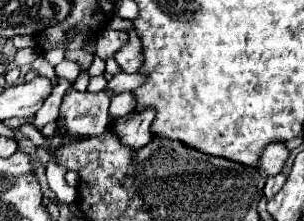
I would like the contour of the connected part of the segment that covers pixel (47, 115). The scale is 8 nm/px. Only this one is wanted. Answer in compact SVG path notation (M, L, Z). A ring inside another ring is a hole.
M57 77L57 86L44 101L42 107L35 114L34 126L41 130L46 124L55 122L58 119L62 98L65 91L71 86L71 83Z

